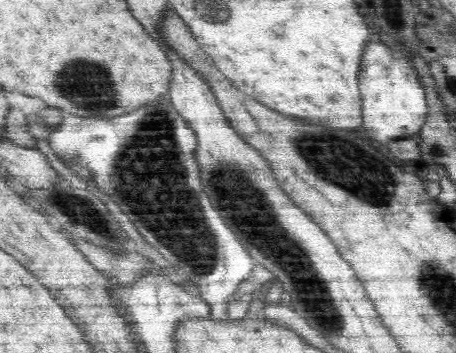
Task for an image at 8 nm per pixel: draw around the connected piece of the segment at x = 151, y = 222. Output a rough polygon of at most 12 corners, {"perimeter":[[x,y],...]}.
{"perimeter":[[169,93],[68,116],[80,161],[212,314],[257,263],[204,192]]}

